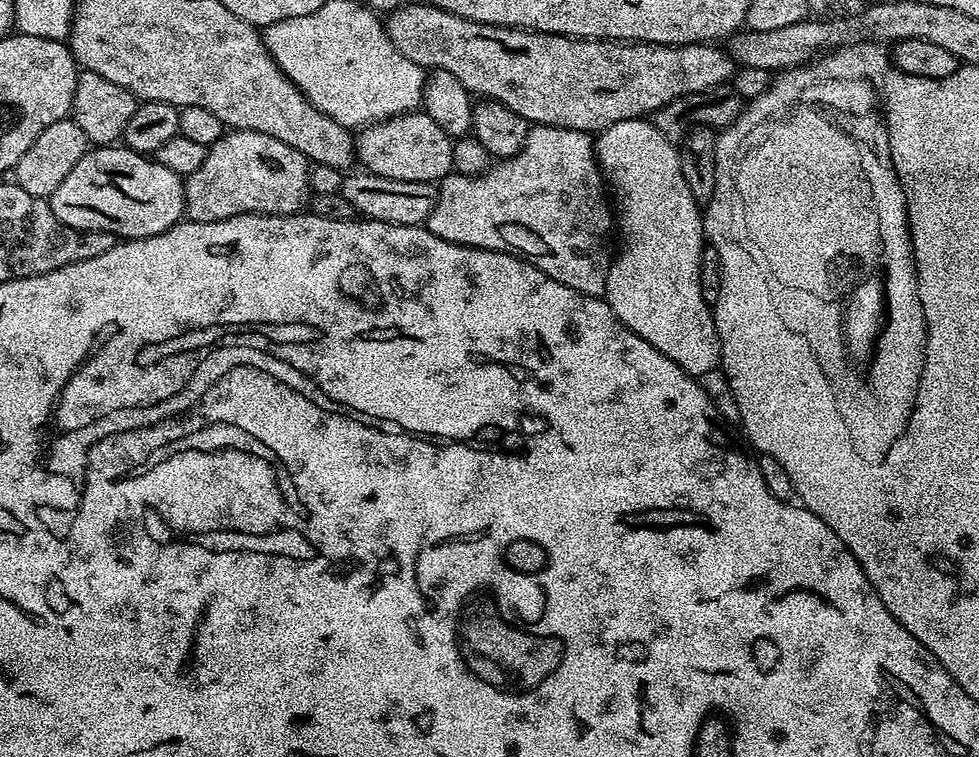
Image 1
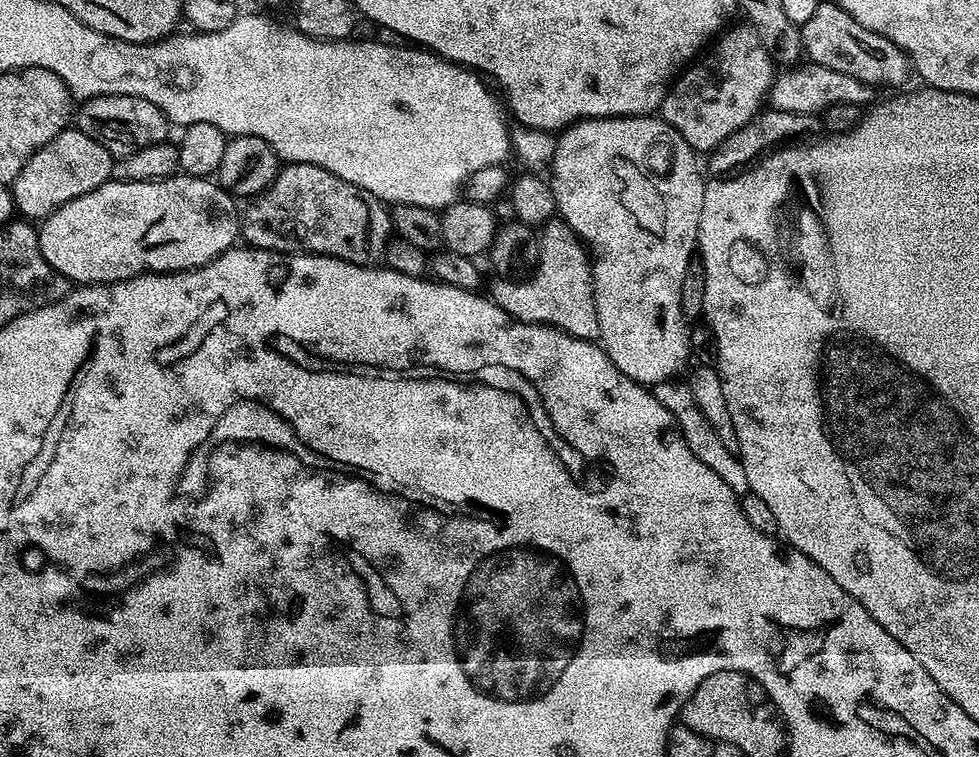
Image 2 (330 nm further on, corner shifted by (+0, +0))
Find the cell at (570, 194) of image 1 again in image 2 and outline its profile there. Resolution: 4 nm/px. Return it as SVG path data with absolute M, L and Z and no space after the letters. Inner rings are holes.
M553 218L543 225L541 234L538 236L538 251L536 253L536 263L531 269L530 274L523 278L496 278L492 284L492 292L490 291L491 300L502 310L506 310L506 314L510 314L513 320L521 320L527 324L547 324L550 328L560 328L566 334L570 334L574 338L582 338L583 340L590 340L593 342L599 341L600 331L598 330L598 310L594 302L594 282L592 281L592 261L590 259L589 249L586 247L583 240L577 232L572 229L565 220Z

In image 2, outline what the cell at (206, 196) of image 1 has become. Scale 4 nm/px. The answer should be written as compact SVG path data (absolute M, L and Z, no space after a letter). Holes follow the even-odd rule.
M285 163L277 172L274 182L249 200L252 201L245 208L243 205L240 218L240 236L245 245L271 252L333 256L348 260L351 264L363 264L369 259L368 231L372 228L372 212L368 209L369 201L365 193L350 182L338 178L338 174L330 174L330 170L322 166Z

